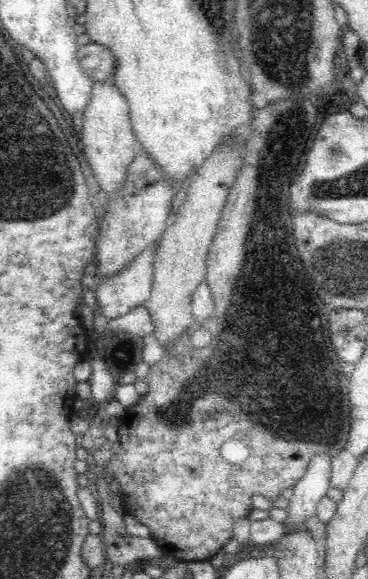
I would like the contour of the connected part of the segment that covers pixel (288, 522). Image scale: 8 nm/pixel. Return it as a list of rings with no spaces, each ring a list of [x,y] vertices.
[[[317,453],[311,457],[305,475],[292,487],[294,490],[287,508],[287,518],[282,523],[284,533],[304,527],[309,517],[316,515],[319,500],[330,487],[332,457],[328,453]]]

